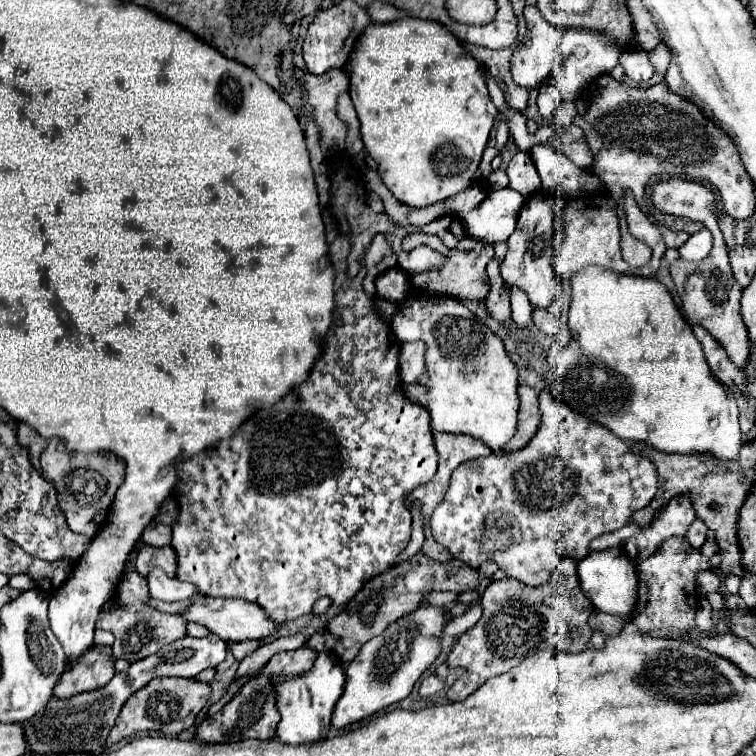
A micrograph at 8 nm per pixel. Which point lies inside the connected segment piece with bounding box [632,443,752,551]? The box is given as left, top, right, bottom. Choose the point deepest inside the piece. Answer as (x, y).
(716, 488)

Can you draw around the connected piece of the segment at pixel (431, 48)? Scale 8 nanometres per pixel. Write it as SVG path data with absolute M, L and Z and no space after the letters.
M406 17L394 23L372 23L360 37L346 63L350 77L350 99L360 119L362 141L378 163L378 173L398 201L410 207L426 207L476 181L488 133L498 115L488 87L478 71L478 61L438 21Z

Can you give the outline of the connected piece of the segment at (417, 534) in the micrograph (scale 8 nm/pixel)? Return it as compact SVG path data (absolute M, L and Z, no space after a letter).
M416 503L410 510L412 515L412 535L410 543L407 545L406 549L399 555L395 565L402 563L414 556L418 551L421 550L422 544L424 542L424 524L422 521L421 507Z

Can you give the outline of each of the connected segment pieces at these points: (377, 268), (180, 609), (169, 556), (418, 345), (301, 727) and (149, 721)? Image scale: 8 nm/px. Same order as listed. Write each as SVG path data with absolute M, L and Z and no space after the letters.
M376 235L372 245L366 251L366 277L364 277L364 289L374 295L374 281L378 275L382 275L386 269L392 269L396 265L392 257L392 249L386 243L384 235Z
M152 599L152 607L158 607L160 611L166 611L166 613L184 613L190 605L192 605L190 601L184 601L184 603L162 603L162 601Z
M144 545L138 551L138 559L136 559L136 571L144 577L146 573L150 573L154 567L162 567L166 571L166 575L174 577L176 575L176 551L166 545L166 547L150 547Z
M422 341L404 343L400 349L400 377L404 383L418 383L426 373L426 345Z
M320 653L314 667L304 675L292 679L278 679L276 693L278 693L278 711L282 715L276 729L278 741L284 745L312 745L320 741L322 735L324 739L328 739L334 703L338 703L338 699L342 697L344 685L346 685L344 665L338 663L332 653Z
M154 679L154 683L148 683L146 687L142 687L142 691L130 695L130 699L122 705L122 711L106 739L106 747L142 731L162 731L164 735L178 735L194 723L196 715L206 705L210 695L212 687L196 679Z

